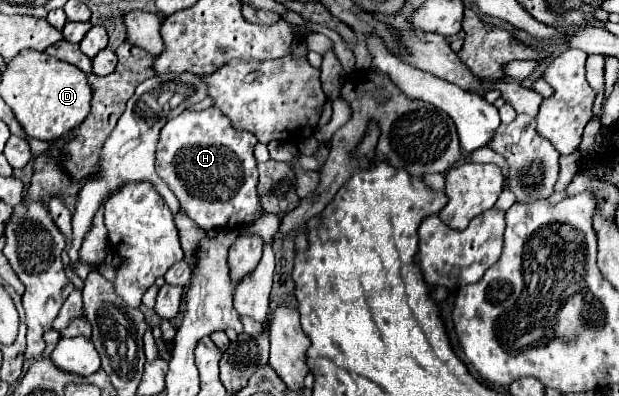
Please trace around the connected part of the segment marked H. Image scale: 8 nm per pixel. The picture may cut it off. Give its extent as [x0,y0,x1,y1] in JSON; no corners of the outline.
[155,107,265,229]

